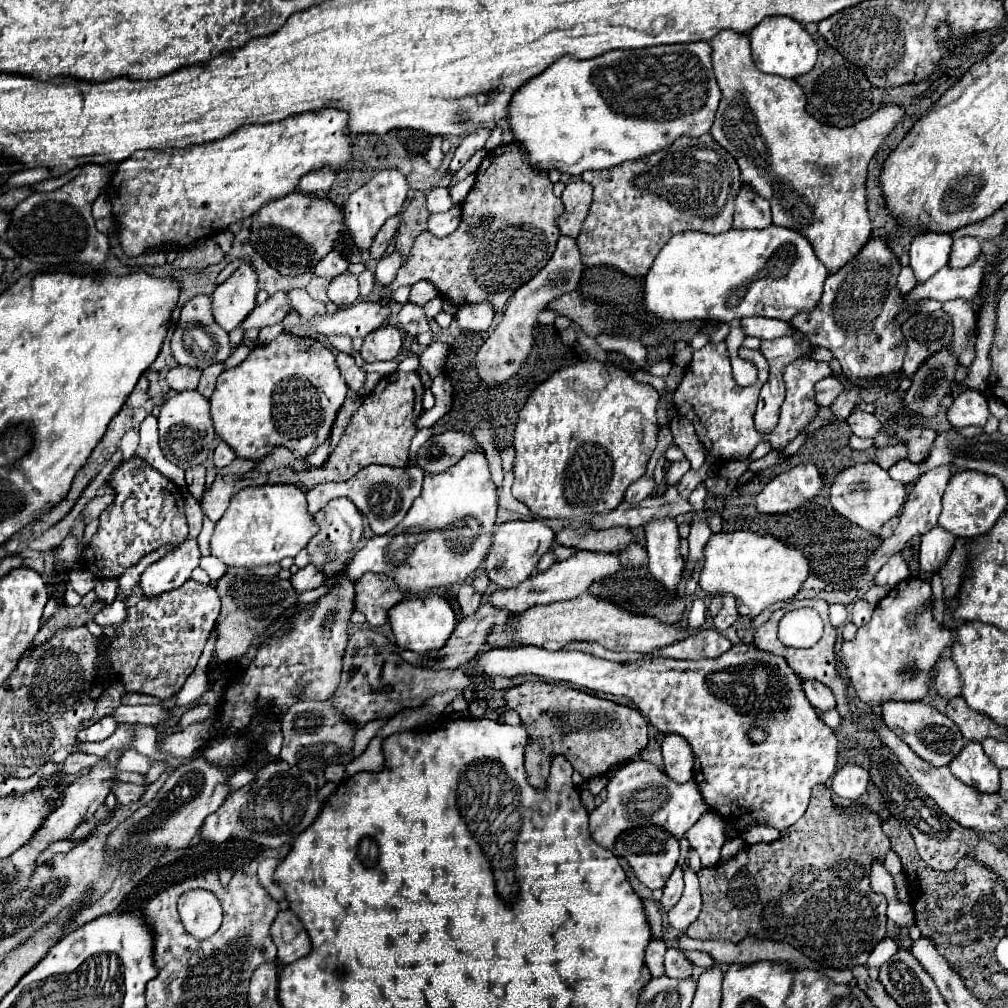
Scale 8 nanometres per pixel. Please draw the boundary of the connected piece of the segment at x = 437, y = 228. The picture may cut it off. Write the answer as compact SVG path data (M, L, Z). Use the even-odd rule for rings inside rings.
M455 206L443 214L431 214L429 232L435 236L449 236L451 232L457 230L459 222L461 222L461 208Z

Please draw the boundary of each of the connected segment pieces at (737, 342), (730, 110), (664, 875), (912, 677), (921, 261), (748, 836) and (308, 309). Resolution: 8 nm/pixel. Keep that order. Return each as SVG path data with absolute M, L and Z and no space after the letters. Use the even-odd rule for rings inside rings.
M731 326L729 334L725 336L725 342L727 342L727 352L729 352L729 354L735 354L735 352L741 348L743 338L745 338L743 330L741 330L739 326Z
M723 30L719 32L711 42L713 46L713 70L715 70L715 76L717 76L717 82L719 82L719 88L721 88L721 104L717 108L717 116L715 116L715 122L711 126L711 136L737 160L739 164L739 170L741 170L741 178L743 182L749 182L763 198L767 198L771 202L771 212L773 212L773 224L777 226L785 226L785 228L791 228L799 234L803 234L805 238L809 238L809 242L813 244L813 250L817 254L817 258L829 268L829 272L837 272L845 262L849 262L853 256L859 254L859 250L863 248L863 244L869 240L869 234L871 234L871 224L869 224L869 216L867 216L867 168L869 168L869 162L873 158L873 154L877 152L877 148L881 146L881 142L885 140L885 136L895 128L895 124L901 120L903 116L903 108L901 106L895 106L895 104L889 104L889 106L883 106L879 108L877 112L873 112L869 118L849 126L849 128L835 128L835 126L827 126L827 124L821 124L817 122L809 112L807 112L807 100L805 100L805 94L803 94L803 88L795 82L795 80L787 80L787 78L781 78L781 76L773 76L773 74L765 74L761 70L755 68L753 64L753 58L751 58L751 50L749 50L749 38L747 34L737 34L737 32L731 32L731 30Z
M635 826L631 830L625 830L617 842L615 842L615 854L623 856L629 866L633 868L635 876L649 888L649 890L657 890L663 888L667 878L671 876L673 868L677 866L679 860L679 840L673 834L667 834L667 830L659 830L659 826ZM637 852L649 852L649 854L637 854Z
M907 578L891 588L891 592L877 604L871 620L857 630L855 638L843 642L841 662L857 696L867 704L869 712L875 712L889 700L923 700L929 692L935 662L951 642L949 628L941 628L931 610L923 608L929 598L929 582ZM911 616L913 626L905 624Z
M921 232L911 242L911 262L919 284L929 280L937 270L941 270L949 262L949 252L953 246L953 236L947 232Z
M747 826L743 834L739 834L745 844L757 844L757 842L775 842L781 837L781 832L771 826Z
M305 288L290 291L288 298L292 308L304 317L313 317L315 314L325 314L328 312L326 305L313 300Z

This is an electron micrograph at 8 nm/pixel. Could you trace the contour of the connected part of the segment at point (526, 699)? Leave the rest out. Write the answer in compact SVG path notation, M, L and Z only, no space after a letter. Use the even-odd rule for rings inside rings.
M527 680L505 692L505 704L515 710L521 716L521 724L525 724L529 738L525 750L525 772L529 784L537 788L545 784L555 754L565 756L585 780L591 780L609 774L621 762L633 760L649 742L647 722L635 708L561 684Z

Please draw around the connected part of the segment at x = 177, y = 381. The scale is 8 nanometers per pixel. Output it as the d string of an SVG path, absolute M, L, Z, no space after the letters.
M177 366L167 374L167 384L175 390L175 392L183 392L183 390L195 390L199 384L201 372L197 368L189 368L189 366Z

